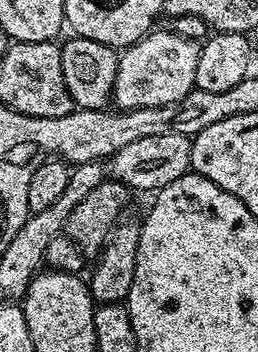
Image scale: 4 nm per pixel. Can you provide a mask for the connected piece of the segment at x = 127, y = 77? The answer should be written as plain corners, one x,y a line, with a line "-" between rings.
172,30
150,31
139,42
120,53
117,61
112,103
121,110
139,110
147,106
167,106
179,102
195,87
195,62
201,44
179,38

